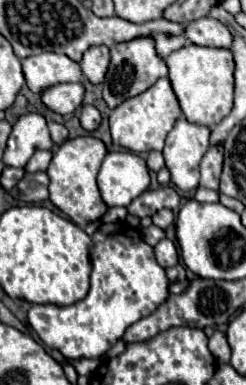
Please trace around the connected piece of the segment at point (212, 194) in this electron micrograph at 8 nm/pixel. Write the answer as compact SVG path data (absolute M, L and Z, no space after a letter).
M198 187L196 189L194 199L198 202L205 203L205 202L218 202L219 201L219 193L218 191L210 190L204 187Z

